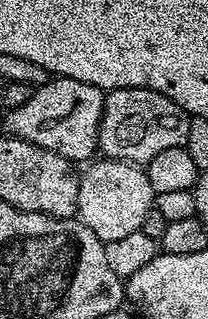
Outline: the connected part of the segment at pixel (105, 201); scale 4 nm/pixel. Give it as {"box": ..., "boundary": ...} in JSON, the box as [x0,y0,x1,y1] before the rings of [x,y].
{"box":[76,160,155,242],"boundary":[[[94,160],[88,166],[90,169],[80,174],[76,216],[103,242],[141,232],[147,215],[155,208],[151,179],[147,179],[142,166],[134,165],[132,161],[100,160]]]}

